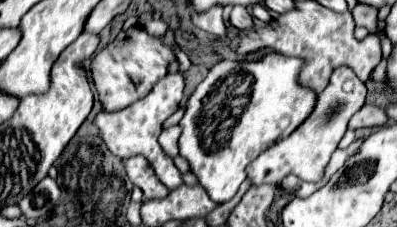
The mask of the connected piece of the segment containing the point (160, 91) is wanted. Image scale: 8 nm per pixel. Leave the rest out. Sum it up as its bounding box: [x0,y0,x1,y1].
[94,71,184,189]

